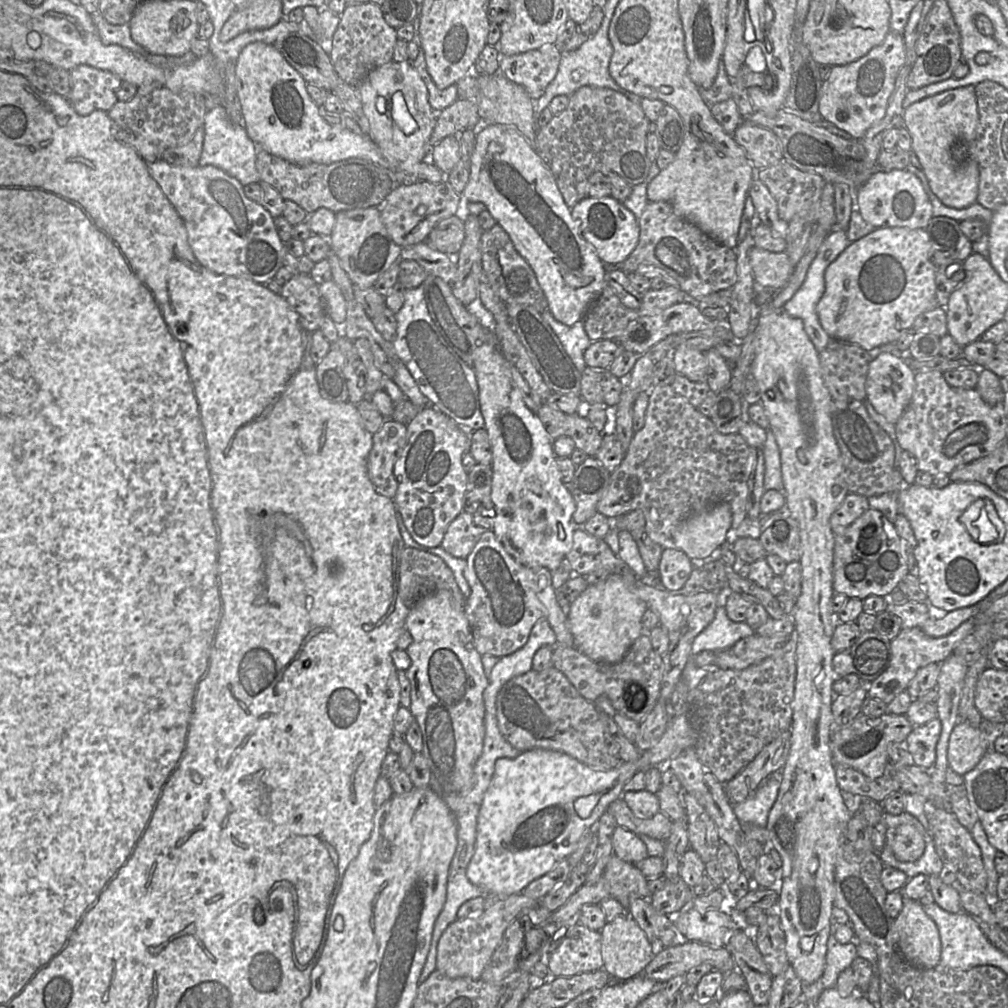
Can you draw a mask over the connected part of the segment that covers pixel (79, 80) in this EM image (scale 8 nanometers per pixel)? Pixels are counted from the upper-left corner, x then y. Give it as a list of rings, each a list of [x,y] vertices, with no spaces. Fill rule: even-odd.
[[[86,64],[69,71],[70,92],[66,99],[79,115],[94,111],[108,112],[117,102],[117,91],[123,82],[115,74]]]

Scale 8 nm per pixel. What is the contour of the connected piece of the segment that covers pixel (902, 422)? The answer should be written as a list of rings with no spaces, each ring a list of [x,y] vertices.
[[[937,370],[915,373],[915,389],[910,403],[895,424],[895,434],[901,448],[917,459],[919,471],[950,475],[956,468],[984,457],[1006,441],[1007,413],[1004,401],[989,405],[977,390],[950,386]]]

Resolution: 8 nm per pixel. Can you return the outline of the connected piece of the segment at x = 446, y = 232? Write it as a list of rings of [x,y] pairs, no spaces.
[[[454,215],[439,221],[429,233],[426,242],[447,255],[457,255],[464,238],[464,222]]]

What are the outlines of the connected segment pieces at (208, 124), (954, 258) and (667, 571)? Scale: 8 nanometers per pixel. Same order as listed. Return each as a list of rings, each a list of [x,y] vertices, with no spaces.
[[[217,105],[209,108],[206,112],[203,128],[204,141],[199,165],[216,166],[236,178],[243,186],[261,181],[256,167],[259,147],[250,139],[243,123],[233,122],[229,118],[226,108],[222,105]]]
[[[933,216],[926,232],[932,243],[931,260],[937,266],[963,262],[974,253],[973,242],[963,234],[959,222],[952,218]]]
[[[666,546],[659,562],[659,585],[668,592],[679,592],[692,571],[692,560],[681,550]]]

